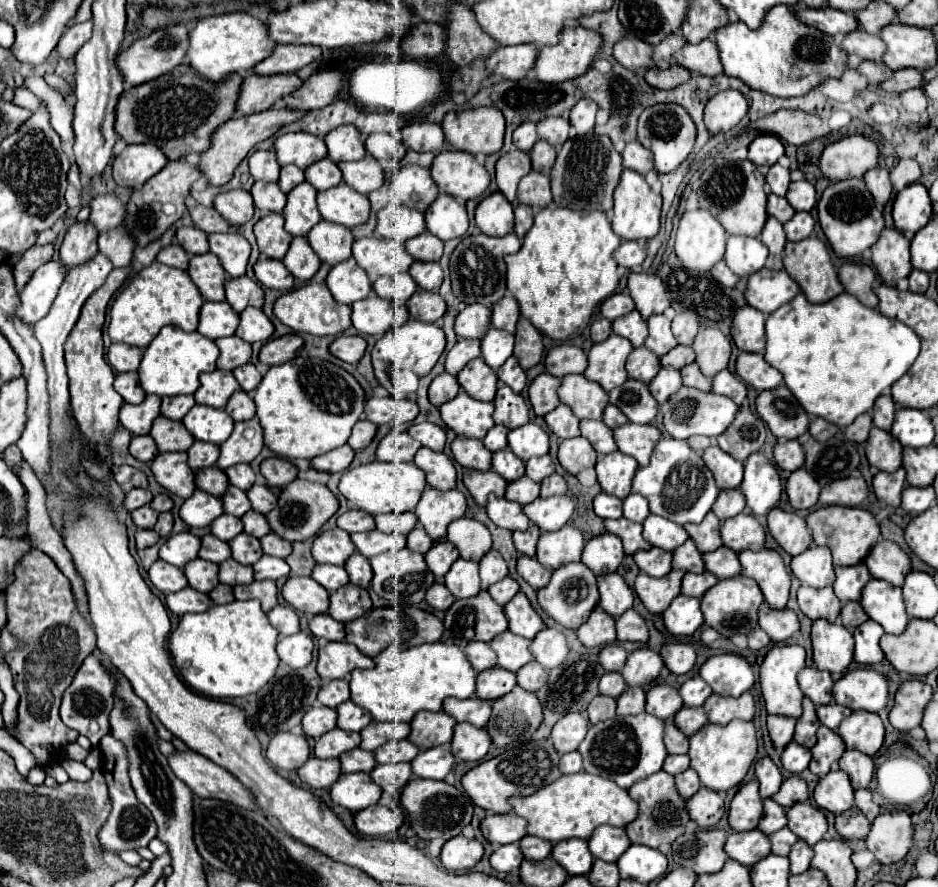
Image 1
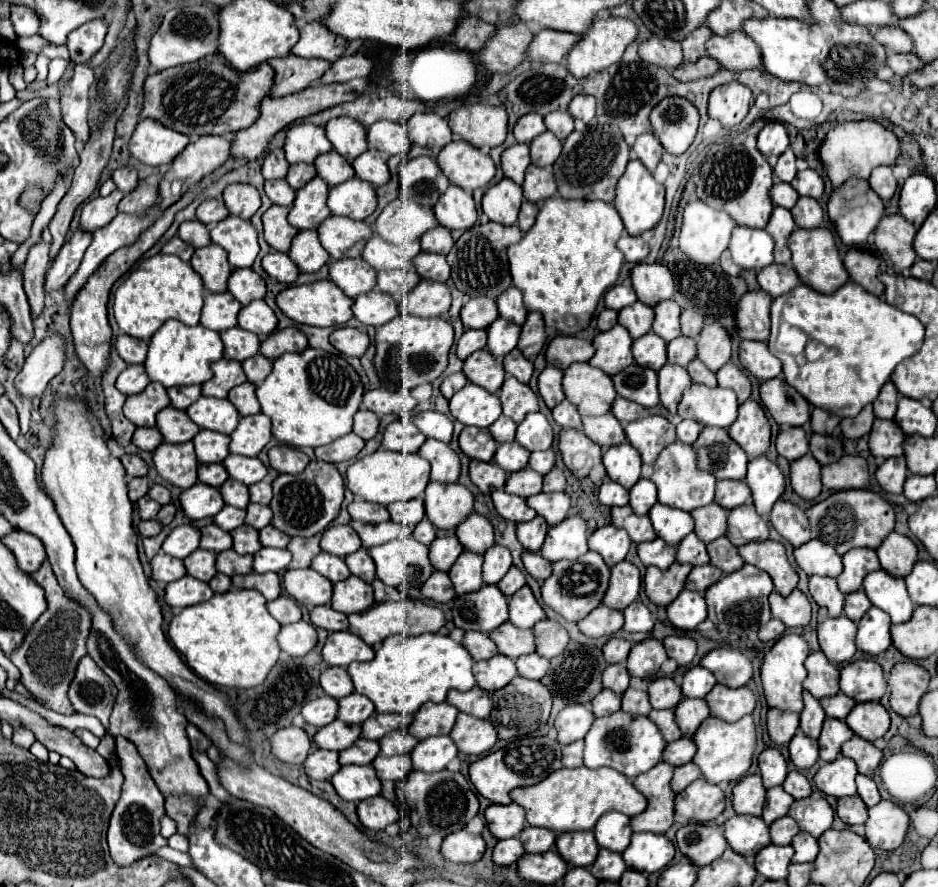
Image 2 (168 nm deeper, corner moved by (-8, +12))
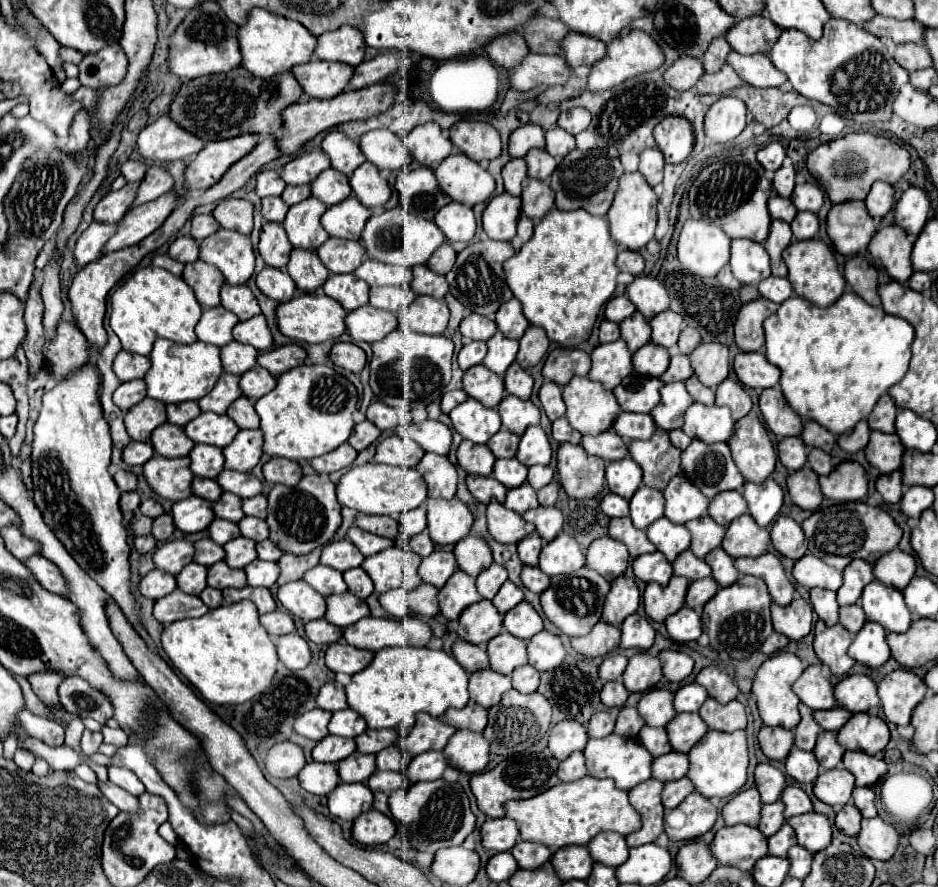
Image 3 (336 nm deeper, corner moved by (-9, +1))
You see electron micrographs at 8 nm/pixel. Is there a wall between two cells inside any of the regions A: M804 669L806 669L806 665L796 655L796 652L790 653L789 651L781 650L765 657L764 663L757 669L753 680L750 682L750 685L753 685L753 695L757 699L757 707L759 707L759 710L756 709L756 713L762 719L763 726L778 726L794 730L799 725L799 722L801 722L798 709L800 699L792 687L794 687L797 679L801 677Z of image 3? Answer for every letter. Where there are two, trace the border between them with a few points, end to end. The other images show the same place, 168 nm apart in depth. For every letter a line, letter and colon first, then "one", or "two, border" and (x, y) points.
A: one

